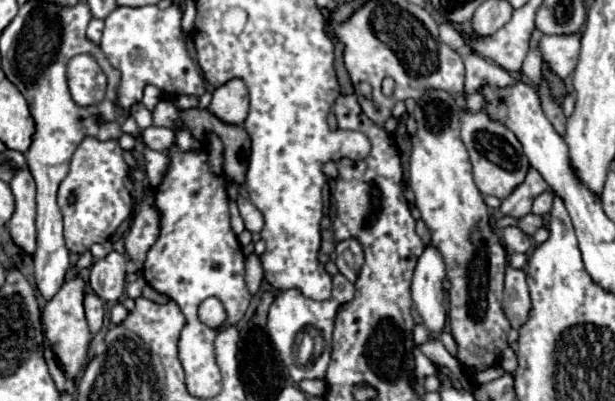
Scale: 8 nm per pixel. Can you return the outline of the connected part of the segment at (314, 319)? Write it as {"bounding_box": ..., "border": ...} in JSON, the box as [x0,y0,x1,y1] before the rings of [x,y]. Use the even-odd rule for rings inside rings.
{"bounding_box":[267,273,355,383],"border":[[[337,273],[332,278],[333,291],[329,299],[325,301],[313,301],[309,297],[305,297],[299,289],[289,289],[289,291],[283,291],[275,297],[271,309],[269,309],[269,323],[267,323],[267,331],[269,331],[269,337],[275,345],[275,349],[279,351],[279,357],[281,361],[285,363],[287,371],[289,371],[289,377],[297,383],[301,379],[323,379],[325,377],[325,371],[327,371],[327,365],[329,365],[329,355],[331,355],[331,333],[333,333],[333,327],[335,327],[335,315],[339,313],[339,307],[343,303],[349,303],[355,295],[355,287],[341,275]],[[303,327],[319,327],[319,331],[323,331],[323,341],[325,341],[325,349],[323,353],[311,363],[311,365],[305,365],[301,367],[297,363],[297,355],[295,355],[295,335],[297,331],[301,331]]]}

